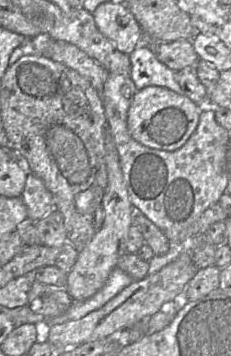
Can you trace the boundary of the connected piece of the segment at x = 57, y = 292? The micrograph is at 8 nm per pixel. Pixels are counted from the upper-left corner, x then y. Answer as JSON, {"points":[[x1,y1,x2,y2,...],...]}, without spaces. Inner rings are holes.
{"points":[[35,280,28,295,27,305,32,312,52,319,64,314,73,299,64,287,43,285]]}

